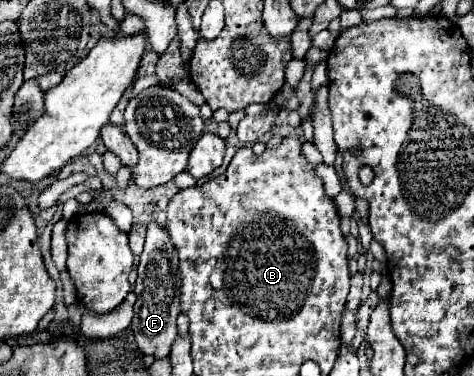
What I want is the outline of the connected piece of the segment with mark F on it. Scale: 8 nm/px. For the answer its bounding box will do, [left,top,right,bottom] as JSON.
[132,215,180,359]

